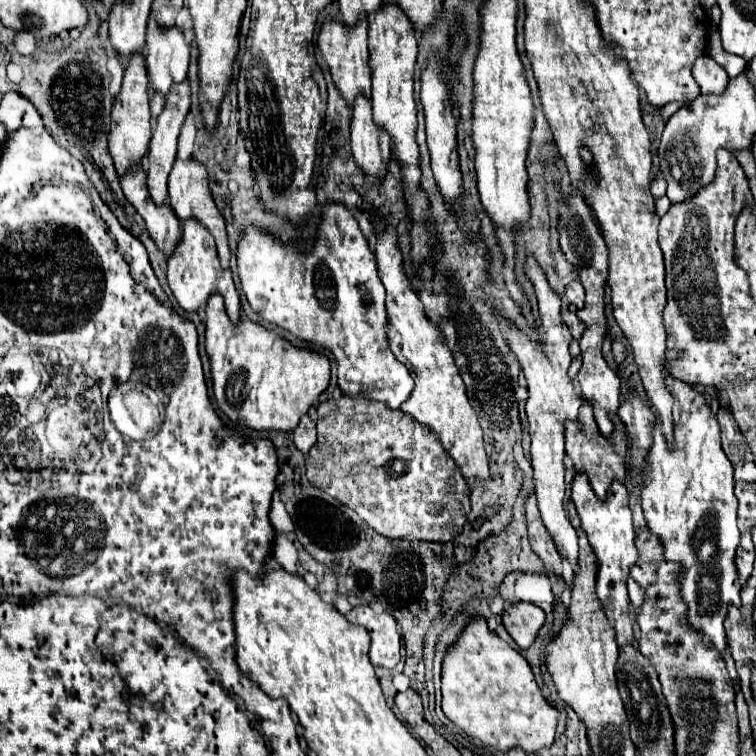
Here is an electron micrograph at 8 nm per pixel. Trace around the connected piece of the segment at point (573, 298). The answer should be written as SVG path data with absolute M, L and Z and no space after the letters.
M573 280L573 282L565 288L565 296L569 298L571 304L575 304L577 308L581 308L583 302L585 302L585 290L583 290L581 282L579 282L579 280Z

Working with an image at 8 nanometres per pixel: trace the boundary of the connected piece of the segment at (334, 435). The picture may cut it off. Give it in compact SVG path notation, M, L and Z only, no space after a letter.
M341 394L337 398L329 398L317 406L317 442L309 450L309 456L305 458L305 466L307 466L307 478L315 488L329 492L329 496L333 496L341 504L349 506L351 510L355 510L371 528L375 528L379 534L383 534L387 538L449 542L461 534L463 524L467 520L467 514L471 510L469 486L467 486L465 478L461 476L455 460L449 456L449 452L445 452L445 448L441 448L441 442L433 436L433 432L429 432L429 428L425 428L425 424L417 424L417 420L413 420L413 416L409 416L401 410L389 410L387 404L381 404L377 400L369 400L367 396L343 396Z

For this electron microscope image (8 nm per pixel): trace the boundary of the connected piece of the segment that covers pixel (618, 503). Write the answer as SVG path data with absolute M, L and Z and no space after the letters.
M577 472L573 478L573 494L571 494L575 508L581 518L581 528L589 538L589 544L593 546L599 562L599 574L597 574L597 596L601 604L607 608L607 614L615 620L615 632L619 646L631 644L633 630L629 622L629 596L627 596L627 578L629 568L637 562L637 548L635 548L635 530L631 522L631 510L629 510L629 492L623 482L613 480L609 486L609 494L605 500L597 500L593 488L589 488L589 478L585 472Z

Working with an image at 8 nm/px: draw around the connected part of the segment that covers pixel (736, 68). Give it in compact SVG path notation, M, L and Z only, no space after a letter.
M713 30L711 36L709 36L707 54L709 54L717 64L721 64L731 78L735 78L737 74L741 74L741 72L745 70L745 66L747 66L745 60L733 56L733 54L729 54L729 52L725 52L725 50L721 48L721 40L719 40L719 32L717 32L717 30Z

